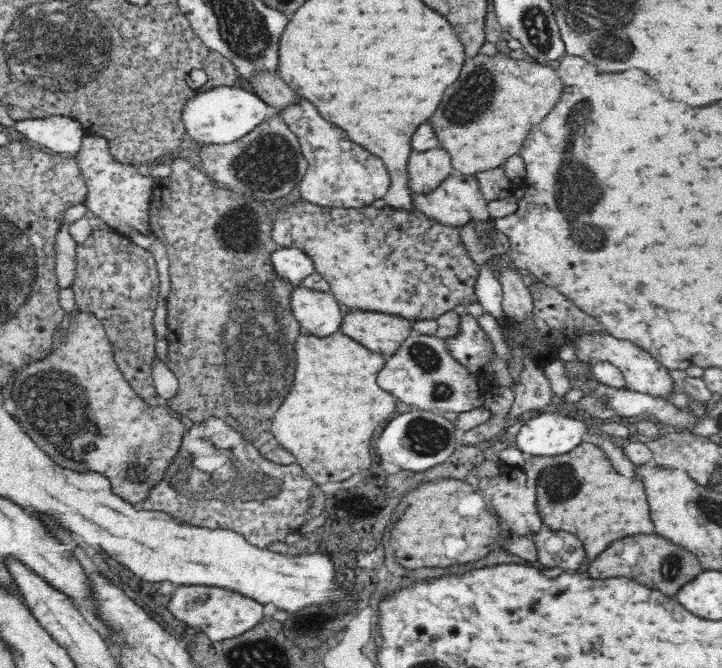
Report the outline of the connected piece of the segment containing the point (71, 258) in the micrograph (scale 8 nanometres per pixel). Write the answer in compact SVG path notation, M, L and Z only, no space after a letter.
M61 225L57 232L55 254L55 275L60 289L69 288L74 283L76 272L76 248L77 242L70 235L68 226Z

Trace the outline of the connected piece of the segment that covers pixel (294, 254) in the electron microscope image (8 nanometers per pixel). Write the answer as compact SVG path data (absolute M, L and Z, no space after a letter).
M278 247L271 255L271 263L277 275L288 280L288 283L295 286L295 288L302 285L306 276L310 276L312 272L315 272L312 259L296 247Z

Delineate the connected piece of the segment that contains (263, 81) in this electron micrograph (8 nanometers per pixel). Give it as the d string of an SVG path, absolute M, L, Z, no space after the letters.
M258 70L258 74L254 74L247 81L252 84L254 88L253 92L259 95L266 104L273 106L278 114L286 106L298 102L296 91L291 86L288 86L286 81L276 72L270 72L269 70L259 72Z

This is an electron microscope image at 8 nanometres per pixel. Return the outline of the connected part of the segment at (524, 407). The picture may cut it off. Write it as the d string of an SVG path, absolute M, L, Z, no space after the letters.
M524 358L522 364L523 369L513 390L515 399L507 414L508 423L516 421L523 412L549 410L557 402L556 397L552 397L553 390L542 367L538 367L530 358Z

